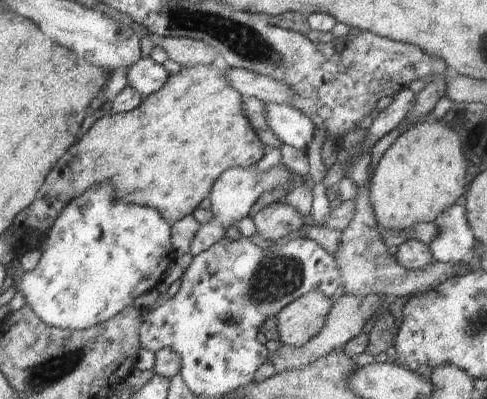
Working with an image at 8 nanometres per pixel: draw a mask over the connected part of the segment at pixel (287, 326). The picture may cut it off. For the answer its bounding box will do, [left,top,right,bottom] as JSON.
[275,291,331,347]

